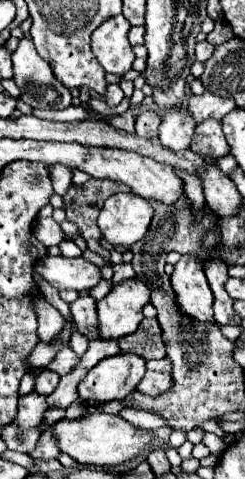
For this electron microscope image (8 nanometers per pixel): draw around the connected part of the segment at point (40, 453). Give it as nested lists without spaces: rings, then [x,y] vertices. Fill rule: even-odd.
[[[49,429],[49,431],[45,431],[45,433],[39,437],[35,449],[29,451],[27,455],[33,457],[33,459],[55,459],[59,453],[61,453],[61,451],[59,451],[59,447],[57,447],[57,443],[55,443],[55,439],[53,439],[53,435],[51,435],[51,429]]]

